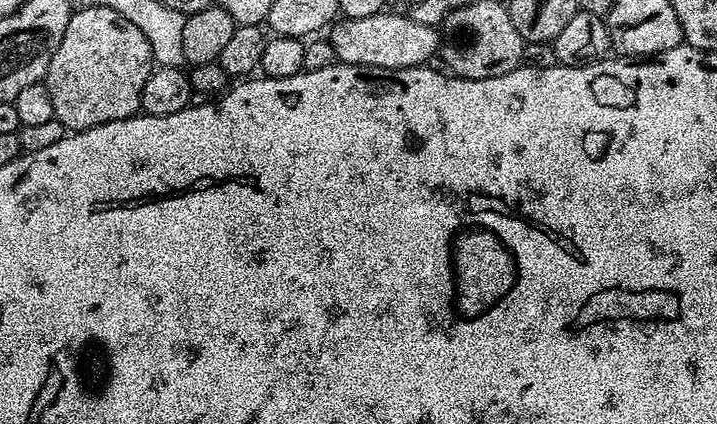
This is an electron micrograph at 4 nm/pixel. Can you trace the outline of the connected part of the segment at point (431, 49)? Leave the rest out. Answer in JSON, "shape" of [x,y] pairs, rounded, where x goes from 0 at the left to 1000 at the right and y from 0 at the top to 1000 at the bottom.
{"shape":[[[537,24],[516,42],[480,42],[464,54],[460,92],[469,139],[477,151],[517,160],[584,160],[596,153],[601,132],[609,130],[616,85],[604,59],[584,57],[573,35],[556,38],[552,28]]]}

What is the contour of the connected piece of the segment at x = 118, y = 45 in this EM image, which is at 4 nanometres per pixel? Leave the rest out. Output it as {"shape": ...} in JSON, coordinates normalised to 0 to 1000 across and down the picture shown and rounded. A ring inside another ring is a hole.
{"shape":[[[148,14],[107,17],[92,61],[92,80],[86,80],[86,99],[81,99],[81,118],[75,118],[75,137],[70,137],[64,182],[70,241],[75,241],[78,285],[92,307],[119,311],[121,302],[191,271],[197,262],[199,205],[213,163],[212,111],[192,61],[170,42],[170,33],[148,24]]]}

